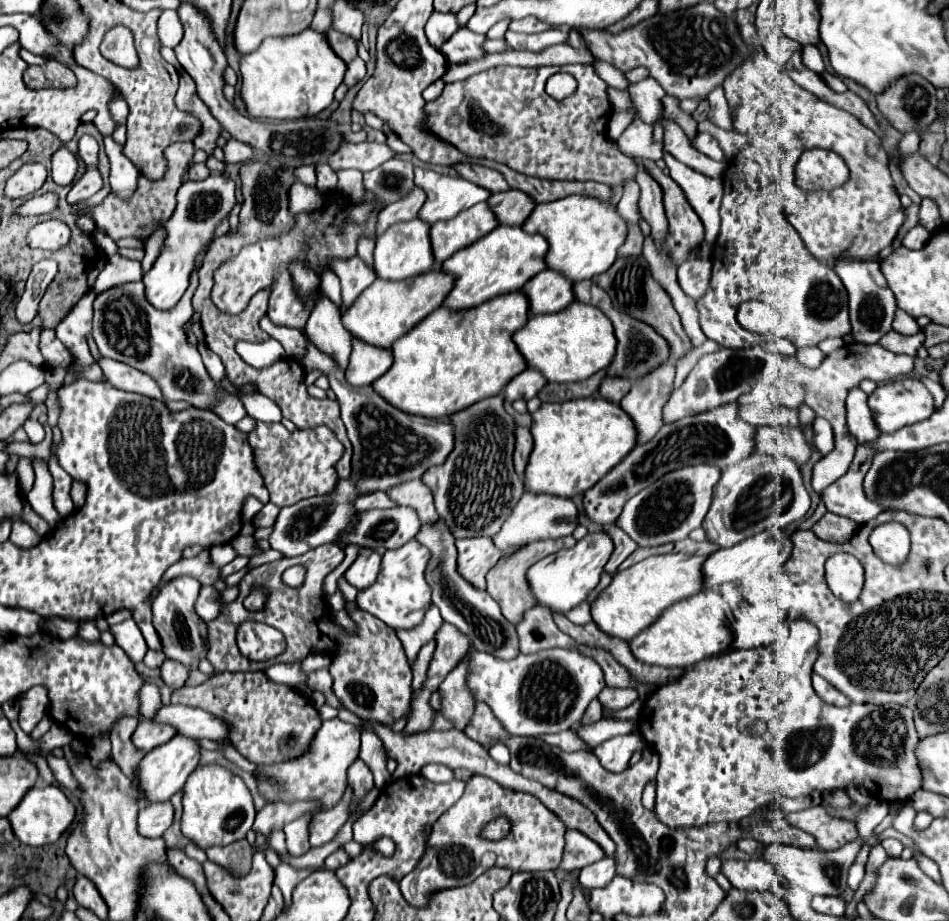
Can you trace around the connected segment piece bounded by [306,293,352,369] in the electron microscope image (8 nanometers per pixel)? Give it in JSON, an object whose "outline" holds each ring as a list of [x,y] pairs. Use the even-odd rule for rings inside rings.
{"outline":[[[324,293],[316,299],[316,305],[306,321],[306,329],[310,341],[324,353],[332,355],[338,365],[346,369],[352,349],[350,333],[340,323],[340,307],[334,301],[328,301]]]}

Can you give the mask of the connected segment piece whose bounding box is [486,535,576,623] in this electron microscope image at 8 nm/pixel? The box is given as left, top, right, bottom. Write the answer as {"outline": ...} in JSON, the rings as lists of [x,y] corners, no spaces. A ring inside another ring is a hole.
{"outline":[[[570,535],[570,537],[564,537],[564,539],[556,539],[556,541],[534,541],[532,545],[524,545],[508,555],[502,555],[500,561],[488,571],[486,579],[488,579],[488,593],[492,595],[492,599],[498,601],[504,617],[510,621],[510,623],[518,623],[522,613],[530,607],[536,605],[534,597],[528,593],[528,581],[526,581],[526,569],[536,563],[538,559],[546,557],[548,553],[554,553],[554,551],[560,551],[562,547],[572,547],[576,543],[576,539]]]}

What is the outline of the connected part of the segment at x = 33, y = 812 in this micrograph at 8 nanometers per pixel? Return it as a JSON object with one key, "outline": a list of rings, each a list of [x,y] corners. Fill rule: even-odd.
{"outline":[[[38,783],[32,789],[28,789],[24,799],[16,805],[16,809],[12,809],[12,813],[8,815],[8,821],[12,825],[14,835],[24,845],[42,847],[42,845],[50,845],[54,841],[58,841],[58,837],[70,827],[70,823],[74,819],[74,811],[76,811],[74,805],[66,799],[66,795],[58,787]]]}

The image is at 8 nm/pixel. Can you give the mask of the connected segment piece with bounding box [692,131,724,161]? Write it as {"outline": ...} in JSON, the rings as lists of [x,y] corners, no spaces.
{"outline":[[[698,131],[698,133],[694,135],[694,139],[692,139],[692,145],[694,145],[698,151],[706,153],[708,157],[724,161],[724,153],[722,153],[718,141],[716,141],[712,135],[708,135],[708,133],[700,133],[700,131]]]}

